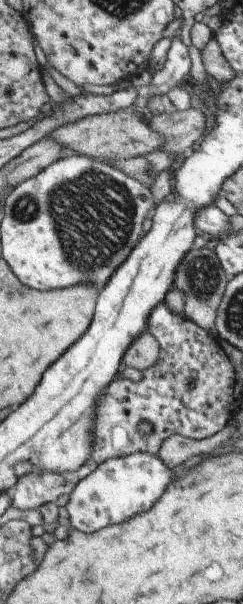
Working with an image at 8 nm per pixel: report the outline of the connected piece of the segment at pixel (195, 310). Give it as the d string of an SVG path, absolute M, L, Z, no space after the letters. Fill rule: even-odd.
M208 248L191 249L176 266L172 288L184 294L183 317L208 333L217 334L215 319L227 284L225 271L216 254Z

